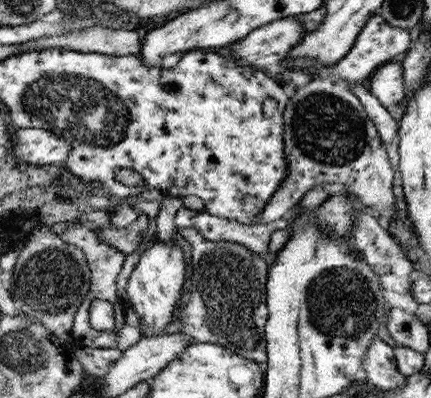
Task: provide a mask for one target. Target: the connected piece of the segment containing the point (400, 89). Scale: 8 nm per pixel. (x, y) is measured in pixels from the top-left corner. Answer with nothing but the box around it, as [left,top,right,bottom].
[367,60,405,106]

